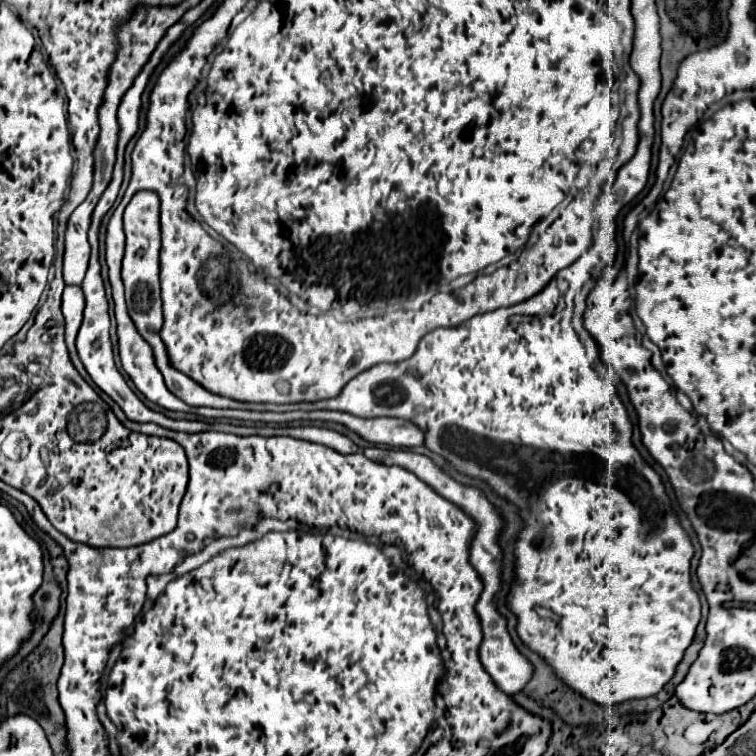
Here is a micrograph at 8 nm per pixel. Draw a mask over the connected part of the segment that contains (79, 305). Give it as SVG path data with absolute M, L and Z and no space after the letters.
M67 285L63 291L61 311L65 315L65 327L69 327L69 335L73 335L73 331L79 331L83 319L83 307L85 307L85 299L81 287Z

